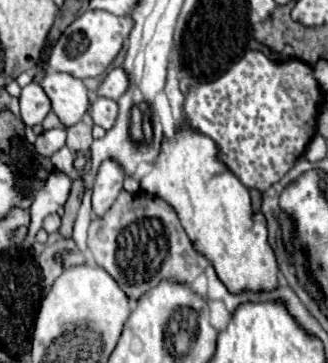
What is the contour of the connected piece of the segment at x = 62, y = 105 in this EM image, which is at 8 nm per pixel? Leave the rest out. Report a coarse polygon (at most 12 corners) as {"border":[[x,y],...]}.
{"border":[[49,71],[41,87],[63,125],[79,123],[91,105],[81,79]]}

